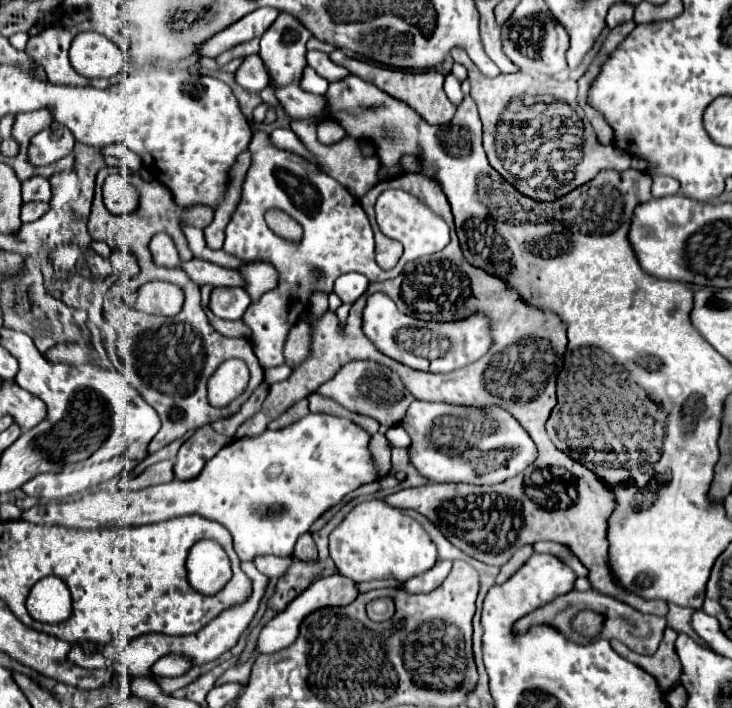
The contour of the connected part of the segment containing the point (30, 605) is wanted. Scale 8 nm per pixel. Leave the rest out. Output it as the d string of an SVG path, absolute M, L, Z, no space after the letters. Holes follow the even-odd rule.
M58 577L38 581L38 585L34 585L30 592L32 593L27 598L27 610L38 621L60 623L70 615L70 593ZM42 597L46 599L42 601Z

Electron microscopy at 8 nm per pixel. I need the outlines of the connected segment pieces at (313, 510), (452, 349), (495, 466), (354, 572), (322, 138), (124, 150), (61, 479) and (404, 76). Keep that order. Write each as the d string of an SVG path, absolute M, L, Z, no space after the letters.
M310 413L284 429L266 429L256 437L234 439L190 481L174 479L140 491L96 491L76 501L36 505L24 511L22 519L74 529L100 529L136 527L182 515L200 515L230 531L240 561L254 561L258 555L292 557L298 537L324 511L340 503L354 489L380 479L368 443L370 433L350 419Z
M372 293L368 297L368 305L364 309L362 329L366 337L382 351L384 355L430 373L454 371L460 365L468 365L478 361L492 347L490 335L490 319L484 313L472 313L466 319L458 321L422 321L398 311L396 303L386 293Z
M414 401L401 422L402 427L412 437L410 445L410 461L412 465L430 481L446 481L452 479L454 483L498 483L522 473L530 463L534 463L538 451L526 429L502 407L490 405L484 411L472 411L470 419L458 421L462 417L470 417L470 407L464 405L450 405L450 403L430 403L430 401Z
M372 499L356 505L330 533L330 557L338 573L354 579L356 583L390 577L408 581L432 569L436 565L438 551L430 535L416 519L404 515L388 503Z
M322 121L318 125L318 141L322 145L334 145L338 141L342 141L346 137L346 131L338 125L338 123L332 123L332 121Z
M114 143L114 145L106 145L100 149L100 153L104 157L116 157L122 161L122 165L128 169L128 171L138 171L142 169L142 159L138 159L138 155L134 151L130 151L128 147L120 145L120 143Z
M114 457L78 471L70 471L70 473L42 473L34 479L30 479L30 483L22 485L22 491L30 497L44 497L44 499L62 499L68 497L72 493L84 491L88 487L94 487L102 481L112 479L114 475L122 473L124 469L132 469L136 467L140 461L128 459L128 457Z
M334 49L330 53L330 59L334 59L334 63L342 63L344 67L350 67L350 71L354 75L358 75L360 79L376 85L378 89L386 91L390 97L406 103L408 107L412 107L426 123L430 125L444 125L454 117L454 105L450 103L450 99L444 93L444 75L438 71L400 71L400 69L388 69L388 67L378 67L372 63L364 63L358 61L354 57L348 57L344 51Z

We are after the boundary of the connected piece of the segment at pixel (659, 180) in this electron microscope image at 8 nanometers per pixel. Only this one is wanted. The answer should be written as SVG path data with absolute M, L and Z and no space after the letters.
M656 175L654 177L654 185L652 185L652 195L654 197L668 197L668 195L676 195L680 189L680 183L672 177L666 175Z

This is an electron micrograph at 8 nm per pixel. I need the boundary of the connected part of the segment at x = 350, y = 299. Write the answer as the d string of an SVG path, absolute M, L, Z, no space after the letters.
M344 273L336 279L334 283L334 293L344 301L344 303L354 303L368 287L368 279L358 273Z

